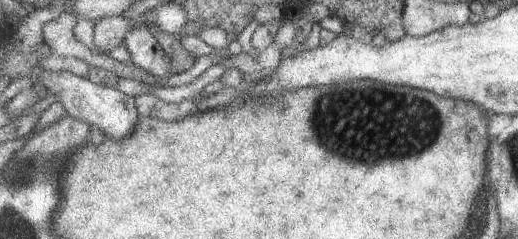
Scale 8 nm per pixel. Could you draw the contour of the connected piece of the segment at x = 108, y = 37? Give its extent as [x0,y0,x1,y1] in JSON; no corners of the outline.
[95,16,138,53]

